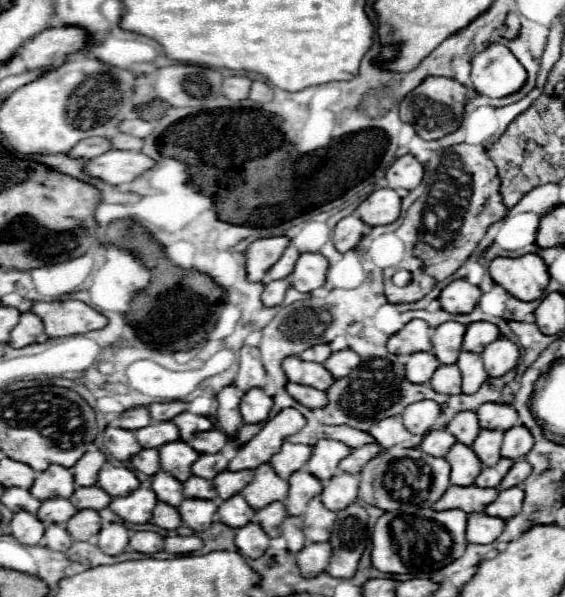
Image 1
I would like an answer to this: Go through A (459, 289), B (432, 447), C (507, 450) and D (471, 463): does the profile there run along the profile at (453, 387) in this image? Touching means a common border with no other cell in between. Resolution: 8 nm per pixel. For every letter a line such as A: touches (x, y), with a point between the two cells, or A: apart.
A: apart
B: apart
C: apart
D: apart

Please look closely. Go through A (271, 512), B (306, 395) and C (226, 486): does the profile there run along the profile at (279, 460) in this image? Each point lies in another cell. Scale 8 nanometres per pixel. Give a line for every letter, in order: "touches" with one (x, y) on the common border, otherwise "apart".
A: apart
B: apart
C: apart

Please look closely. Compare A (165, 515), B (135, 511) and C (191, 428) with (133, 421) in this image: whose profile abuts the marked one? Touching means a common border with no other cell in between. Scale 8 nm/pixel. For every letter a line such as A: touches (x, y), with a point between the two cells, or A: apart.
A: apart
B: apart
C: apart

